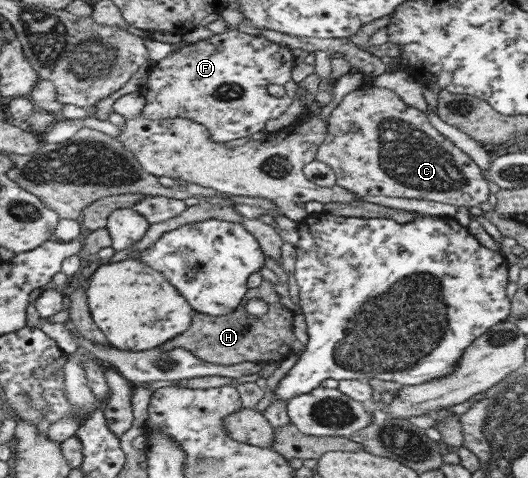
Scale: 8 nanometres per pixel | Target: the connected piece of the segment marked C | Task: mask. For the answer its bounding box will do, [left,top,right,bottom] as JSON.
[316,84,487,207]

